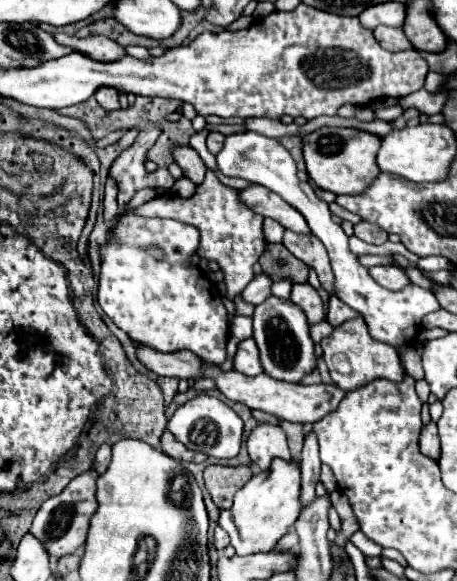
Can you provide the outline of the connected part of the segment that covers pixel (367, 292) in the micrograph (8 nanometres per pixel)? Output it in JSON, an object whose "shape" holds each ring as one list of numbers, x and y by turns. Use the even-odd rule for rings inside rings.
{"shape":[[251,130,243,132,243,134,231,134,225,138,223,150,217,154,217,164,225,176,237,176,237,178,243,178,251,184,265,186,275,194,281,194,293,208,297,208,303,214,303,218,309,222,311,232,327,248,333,276,335,276,333,292,337,294,337,298,341,302,345,302,347,306,351,306,353,310,357,310,365,318,373,338,387,342,387,344,393,344,395,348,405,346,405,344,413,342,413,338,421,330,423,316,439,310,439,302,437,302,435,294,431,294,425,288,411,284,409,288,403,288,401,292,391,292,391,290,381,288,369,276,367,268,349,250,349,238,345,236,343,228,333,222,329,206,315,196,313,188,307,182,301,182,297,178,297,168,295,168,291,154,275,138,267,138,267,136,251,132]]}

